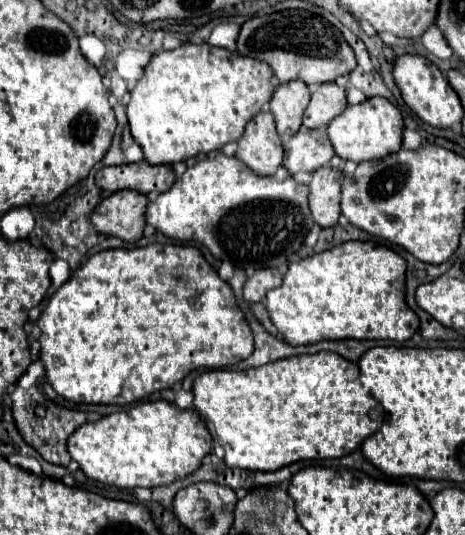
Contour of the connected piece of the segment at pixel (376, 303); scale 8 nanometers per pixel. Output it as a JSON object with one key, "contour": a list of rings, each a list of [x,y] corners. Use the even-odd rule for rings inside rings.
{"contour":[[[342,242],[332,250],[292,262],[282,286],[266,294],[274,326],[292,346],[322,340],[396,340],[406,342],[420,320],[406,304],[406,260],[386,244]]]}

